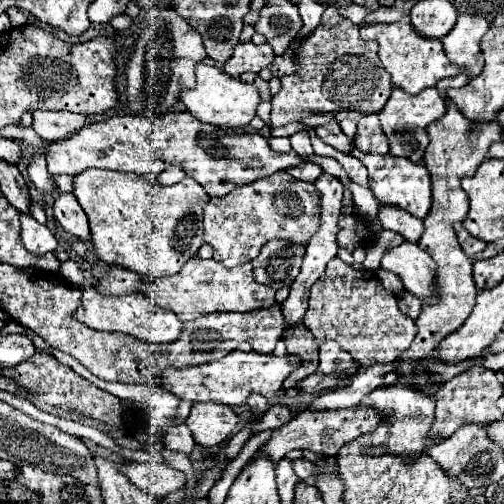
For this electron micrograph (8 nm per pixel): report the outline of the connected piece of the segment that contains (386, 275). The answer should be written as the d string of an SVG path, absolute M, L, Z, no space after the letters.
M380 269L376 275L378 275L378 279L380 279L380 283L384 285L386 291L390 291L394 295L398 295L400 291L404 291L404 285L402 285L402 281L400 281L398 275L394 275L390 271L384 271L384 269Z

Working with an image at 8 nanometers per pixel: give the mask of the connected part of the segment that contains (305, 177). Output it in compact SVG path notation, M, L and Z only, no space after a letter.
M302 163L302 165L296 165L296 167L288 167L288 173L294 177L294 179L300 179L300 181L308 181L308 183L314 183L318 179L318 175L322 173L322 169L314 163Z

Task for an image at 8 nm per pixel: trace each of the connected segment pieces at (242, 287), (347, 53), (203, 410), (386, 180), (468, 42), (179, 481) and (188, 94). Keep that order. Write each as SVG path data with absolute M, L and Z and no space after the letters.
M192 257L184 269L174 277L142 277L140 273L128 271L124 267L112 267L98 283L96 291L102 295L122 295L122 293L142 293L158 307L176 313L182 321L192 321L206 313L216 311L254 311L260 307L270 307L276 303L276 290L266 285L260 285L252 279L252 265L244 263L234 269L222 267L214 259Z
M326 7L316 31L296 47L298 71L282 79L282 89L272 99L272 127L300 121L314 111L364 111L378 113L390 93L390 75L378 59L378 43L364 41L358 25L338 15L336 7Z
M198 403L192 405L192 411L186 419L188 429L194 435L194 441L202 447L214 447L226 441L238 425L238 415L228 405Z
M354 146L351 155L360 159L364 163L364 167L368 169L370 189L382 205L400 207L418 219L424 219L428 215L428 211L432 207L432 189L430 189L430 173L424 165L416 165L404 157L364 154Z
M464 13L458 17L456 27L442 39L444 53L448 55L448 59L454 65L466 69L470 79L478 77L484 67L484 57L480 53L480 39L488 31L488 27L490 23L484 17Z
M126 463L120 467L120 473L124 473L138 489L150 493L154 499L162 499L186 483L184 473L164 463Z
M206 63L196 65L196 79L198 79L196 89L184 91L180 95L180 101L202 123L210 123L218 129L232 131L232 129L246 127L256 117L256 109L260 105L260 95L254 85L246 85L246 83L242 83L242 81L238 81L238 79L226 75L224 71L210 67Z

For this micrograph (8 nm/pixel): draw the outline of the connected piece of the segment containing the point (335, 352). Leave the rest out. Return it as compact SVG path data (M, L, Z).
M324 341L318 351L320 351L320 365L318 365L320 373L326 373L326 375L338 373L338 375L352 377L354 373L360 371L360 367L350 357L350 353L340 349L336 341Z

